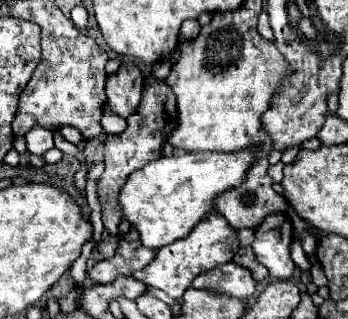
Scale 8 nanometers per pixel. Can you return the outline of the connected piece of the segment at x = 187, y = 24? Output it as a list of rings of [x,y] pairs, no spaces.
[[[185,20],[183,26],[181,26],[181,40],[191,40],[199,34],[201,30],[201,24],[199,20]]]

